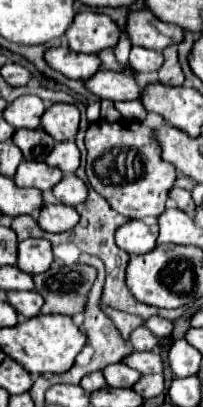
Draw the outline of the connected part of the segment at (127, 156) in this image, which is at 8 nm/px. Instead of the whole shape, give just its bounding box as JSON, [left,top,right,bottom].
[86,120,176,218]

